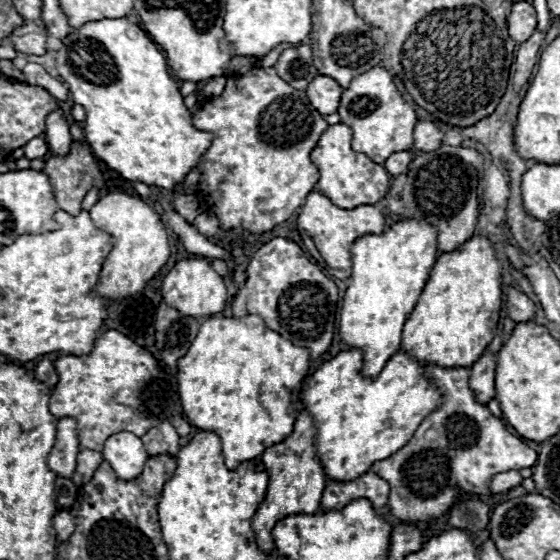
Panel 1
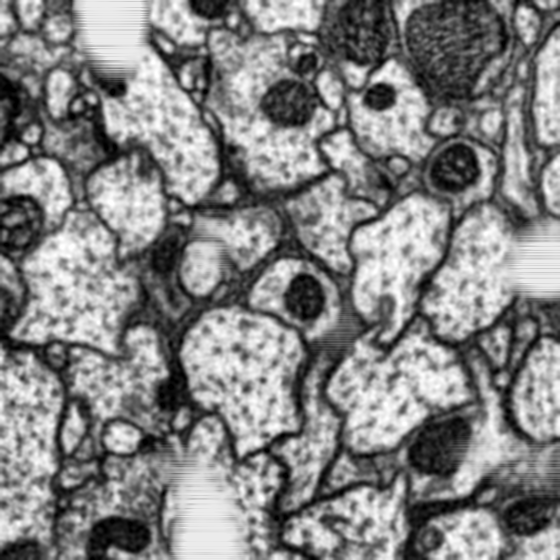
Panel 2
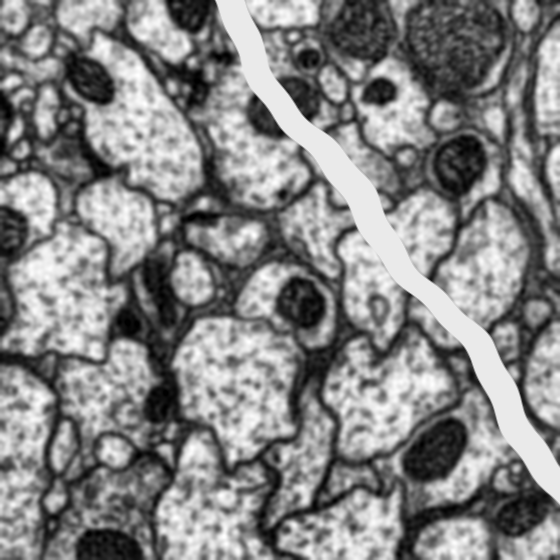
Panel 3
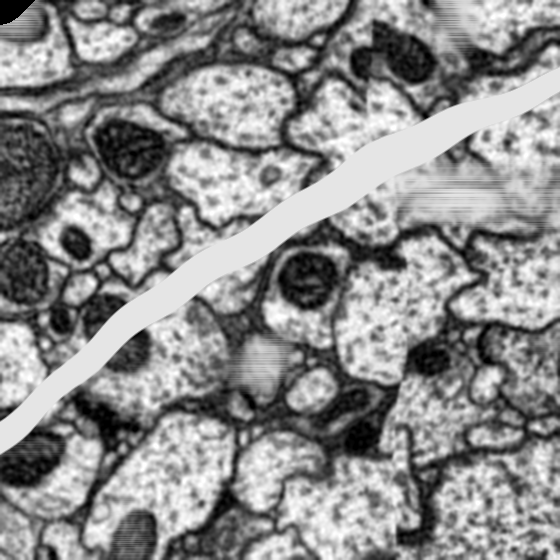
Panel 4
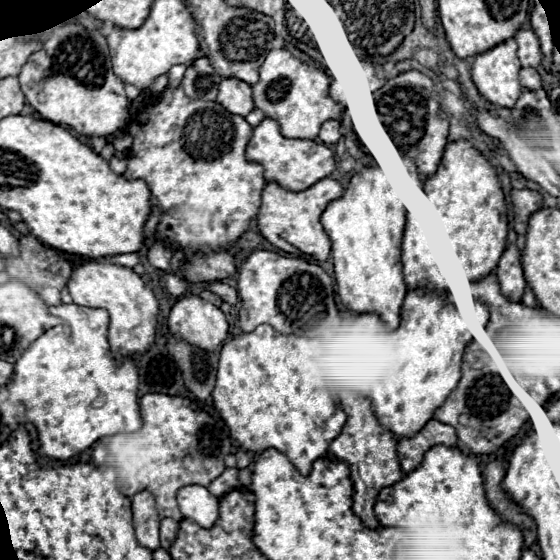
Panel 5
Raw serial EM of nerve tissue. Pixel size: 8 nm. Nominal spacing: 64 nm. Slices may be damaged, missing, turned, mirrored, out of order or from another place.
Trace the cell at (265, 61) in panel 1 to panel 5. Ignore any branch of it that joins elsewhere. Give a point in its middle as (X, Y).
(177, 72)

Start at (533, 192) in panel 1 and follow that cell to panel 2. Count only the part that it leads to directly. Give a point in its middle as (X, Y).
(559, 178)

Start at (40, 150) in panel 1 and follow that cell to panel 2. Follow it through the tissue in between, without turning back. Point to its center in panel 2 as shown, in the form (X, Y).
(32, 136)

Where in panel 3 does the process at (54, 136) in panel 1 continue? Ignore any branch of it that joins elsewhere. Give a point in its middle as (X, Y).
(45, 108)

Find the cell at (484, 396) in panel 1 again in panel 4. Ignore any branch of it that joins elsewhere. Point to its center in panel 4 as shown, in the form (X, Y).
(295, 58)

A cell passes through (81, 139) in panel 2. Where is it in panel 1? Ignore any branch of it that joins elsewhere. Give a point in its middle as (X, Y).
(73, 176)

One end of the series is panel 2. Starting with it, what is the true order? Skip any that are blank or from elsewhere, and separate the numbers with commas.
2, 3, 4, 5, 1

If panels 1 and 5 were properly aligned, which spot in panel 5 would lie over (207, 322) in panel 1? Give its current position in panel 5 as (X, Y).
(223, 353)

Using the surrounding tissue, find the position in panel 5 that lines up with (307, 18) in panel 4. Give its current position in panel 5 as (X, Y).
(550, 273)

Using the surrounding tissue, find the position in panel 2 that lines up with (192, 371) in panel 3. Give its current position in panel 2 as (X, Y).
(201, 363)

